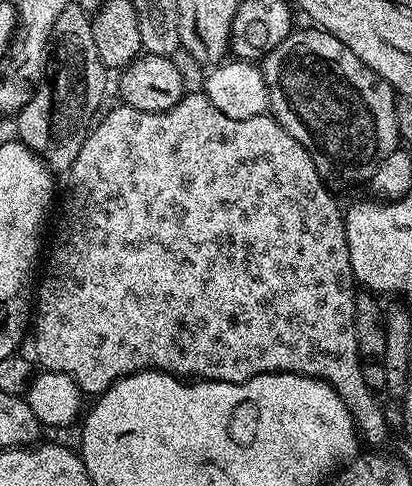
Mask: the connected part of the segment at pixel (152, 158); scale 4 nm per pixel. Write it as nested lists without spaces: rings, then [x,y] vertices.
[[[204,92],[186,93],[175,108],[167,112],[143,112],[139,108],[131,108],[124,104],[117,104],[117,107],[106,116],[105,119],[98,121],[90,129],[89,135],[83,140],[83,148],[79,148],[79,156],[75,164],[67,171],[69,178],[69,191],[65,194],[65,203],[61,206],[61,219],[57,222],[57,235],[53,238],[53,247],[48,247],[47,258],[49,254],[49,263],[45,266],[45,275],[40,275],[39,285],[35,290],[35,330],[37,326],[37,358],[44,369],[54,370],[60,374],[71,376],[75,384],[81,389],[82,395],[96,396],[103,393],[107,388],[111,388],[120,378],[125,378],[129,374],[135,374],[139,370],[162,370],[164,374],[176,374],[182,380],[204,380],[207,382],[246,382],[260,374],[306,374],[309,378],[318,378],[323,380],[347,404],[354,422],[357,424],[358,435],[370,442],[370,447],[381,448],[385,442],[385,437],[389,434],[389,422],[385,419],[385,410],[377,403],[378,395],[369,389],[365,382],[365,372],[363,369],[363,359],[361,349],[357,343],[357,333],[355,332],[355,304],[357,303],[358,291],[355,289],[353,280],[353,269],[351,268],[351,256],[347,248],[347,236],[345,235],[345,219],[343,217],[342,207],[337,207],[334,195],[319,172],[315,172],[315,164],[311,156],[299,144],[299,140],[294,140],[292,136],[285,131],[277,121],[268,113],[255,116],[251,120],[231,120],[231,116],[223,116],[215,104],[211,104],[209,97]]]

